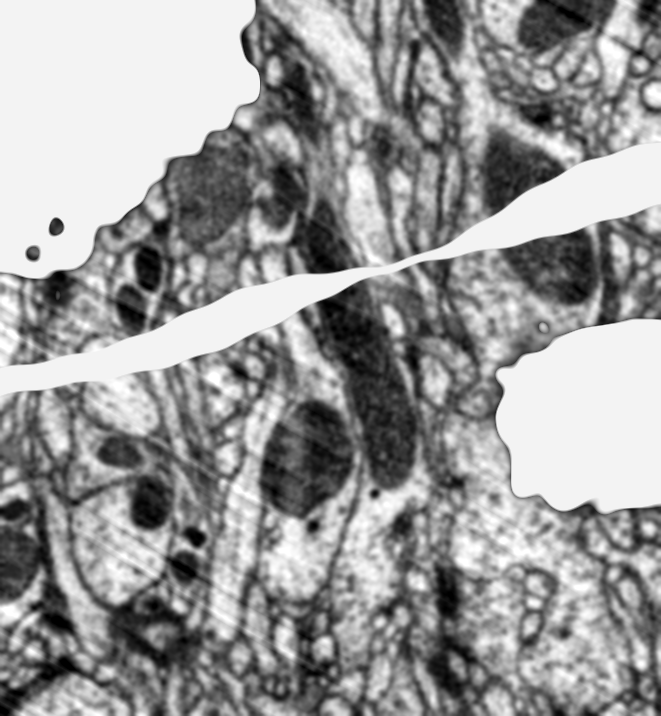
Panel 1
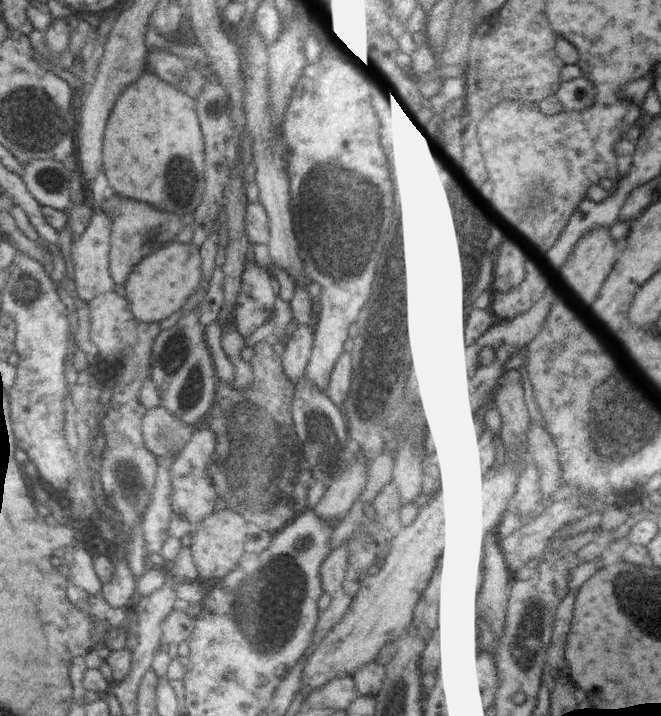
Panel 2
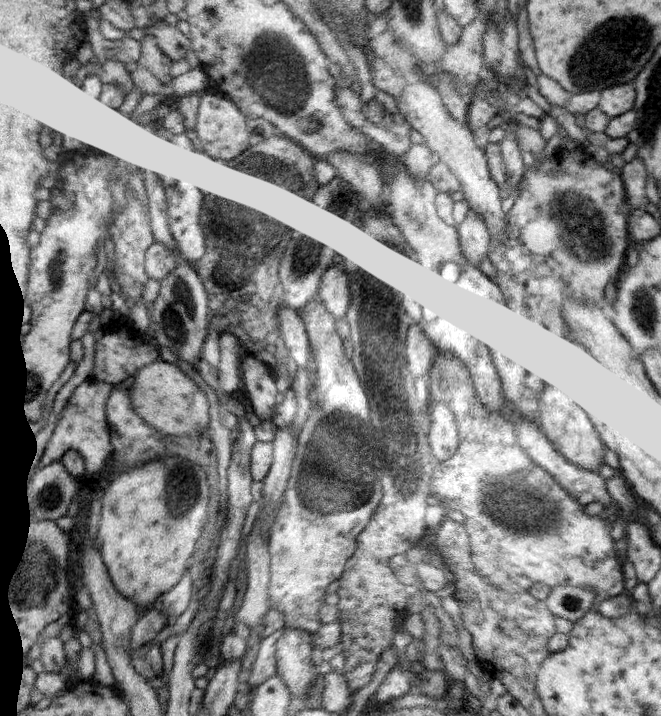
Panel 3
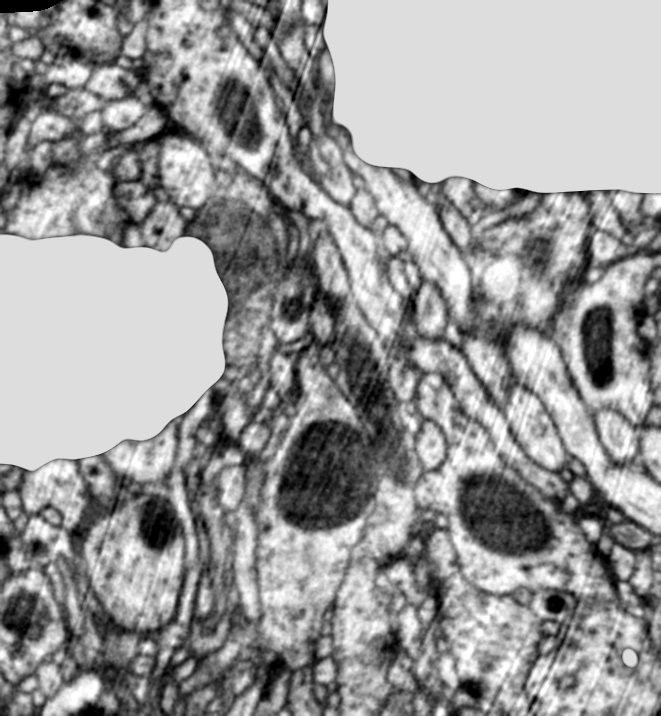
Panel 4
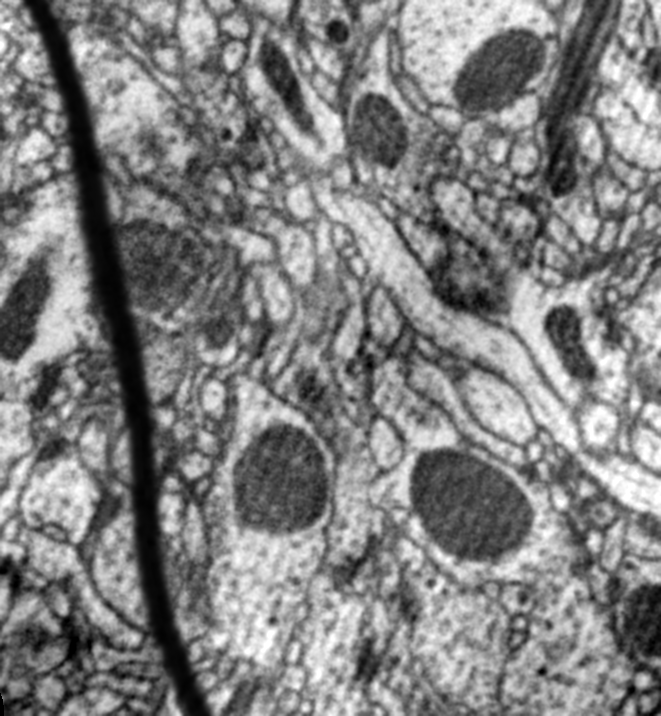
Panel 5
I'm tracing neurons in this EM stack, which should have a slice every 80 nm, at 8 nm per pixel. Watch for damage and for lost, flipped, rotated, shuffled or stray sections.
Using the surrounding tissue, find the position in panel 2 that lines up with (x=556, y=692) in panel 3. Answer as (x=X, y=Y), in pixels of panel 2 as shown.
(x=562, y=2)

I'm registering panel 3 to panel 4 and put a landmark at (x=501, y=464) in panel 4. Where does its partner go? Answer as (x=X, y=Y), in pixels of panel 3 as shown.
(x=521, y=457)

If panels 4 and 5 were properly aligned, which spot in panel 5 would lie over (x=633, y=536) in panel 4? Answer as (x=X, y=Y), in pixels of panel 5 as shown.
(x=610, y=513)

